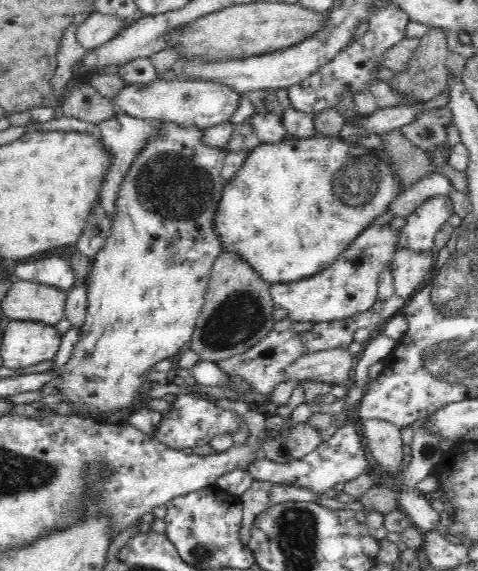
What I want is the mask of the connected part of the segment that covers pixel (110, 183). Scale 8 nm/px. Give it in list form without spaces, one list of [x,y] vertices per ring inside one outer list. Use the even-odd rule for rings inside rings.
[[[121,112],[110,117],[110,119],[98,122],[97,126],[99,131],[98,136],[101,139],[102,144],[104,144],[104,149],[106,149],[106,152],[112,156],[112,165],[110,165],[110,169],[108,169],[108,173],[106,173],[106,177],[104,177],[102,191],[100,191],[101,205],[104,207],[106,214],[111,217],[112,221],[112,217],[114,217],[114,213],[116,213],[115,201],[118,199],[118,195],[120,195],[120,187],[122,183],[124,183],[124,177],[127,177],[128,169],[130,169],[130,165],[136,161],[136,157],[140,155],[140,151],[144,151],[144,147],[148,145],[148,140],[154,134],[157,134],[157,127],[153,127],[151,121],[141,120]]]

